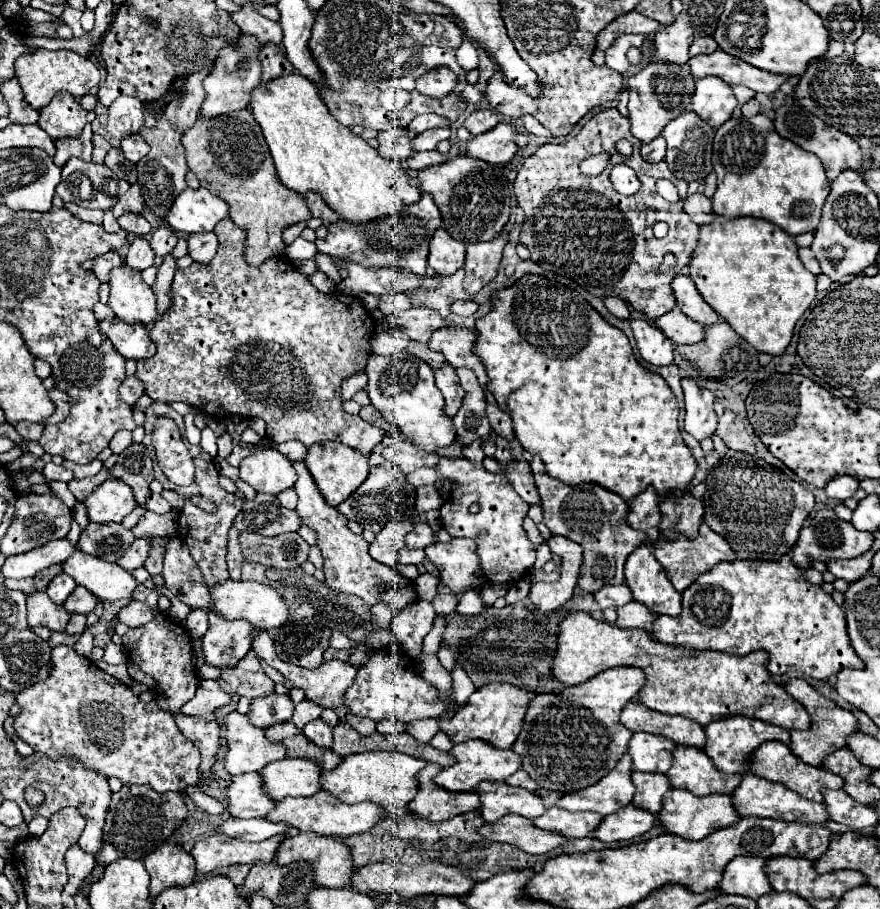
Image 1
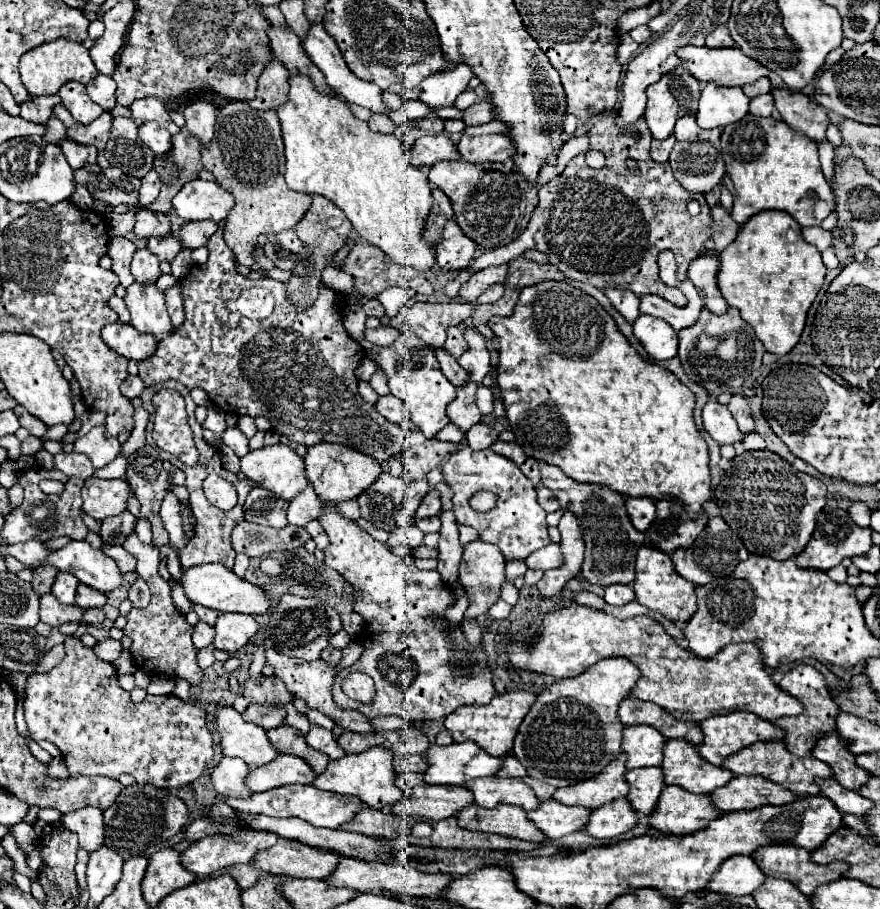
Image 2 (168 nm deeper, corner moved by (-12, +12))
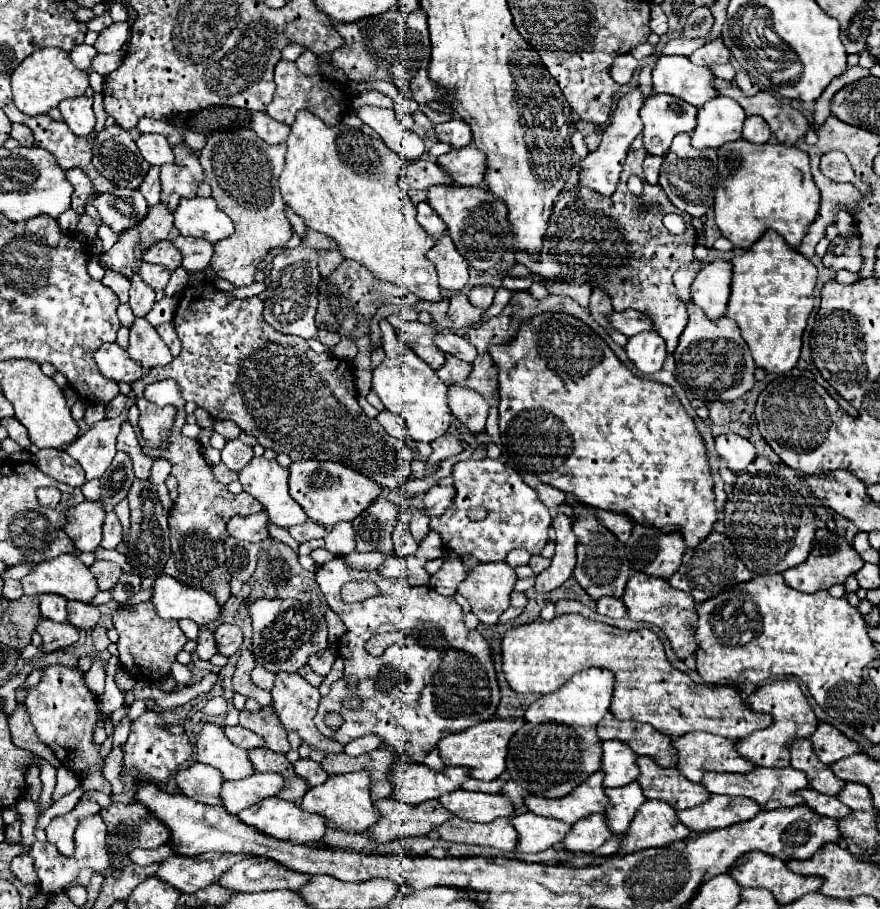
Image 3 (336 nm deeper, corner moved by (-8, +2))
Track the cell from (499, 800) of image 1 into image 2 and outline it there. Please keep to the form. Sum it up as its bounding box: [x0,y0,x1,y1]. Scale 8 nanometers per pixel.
[465,776,539,810]

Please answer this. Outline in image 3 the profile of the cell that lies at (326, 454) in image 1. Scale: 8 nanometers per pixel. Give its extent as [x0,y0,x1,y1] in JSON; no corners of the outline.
[289,462,381,526]

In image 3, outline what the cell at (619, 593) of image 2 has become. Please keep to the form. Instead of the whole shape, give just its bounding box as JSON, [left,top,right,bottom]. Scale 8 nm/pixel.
[597,598,627,618]

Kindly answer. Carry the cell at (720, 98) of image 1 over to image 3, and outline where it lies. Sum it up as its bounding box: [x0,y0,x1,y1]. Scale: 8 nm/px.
[691,98,745,150]

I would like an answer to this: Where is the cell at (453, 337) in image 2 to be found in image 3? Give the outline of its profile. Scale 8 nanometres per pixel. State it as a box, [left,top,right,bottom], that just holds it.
[437,354,473,386]

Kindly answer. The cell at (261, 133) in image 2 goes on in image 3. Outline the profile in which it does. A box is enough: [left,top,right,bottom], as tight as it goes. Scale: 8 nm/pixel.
[199,128,293,288]

